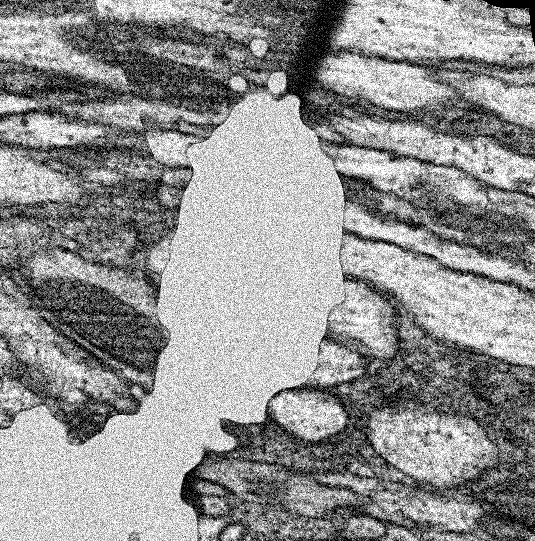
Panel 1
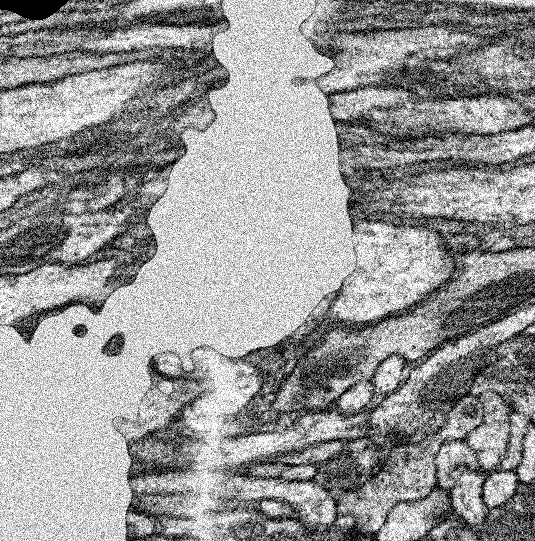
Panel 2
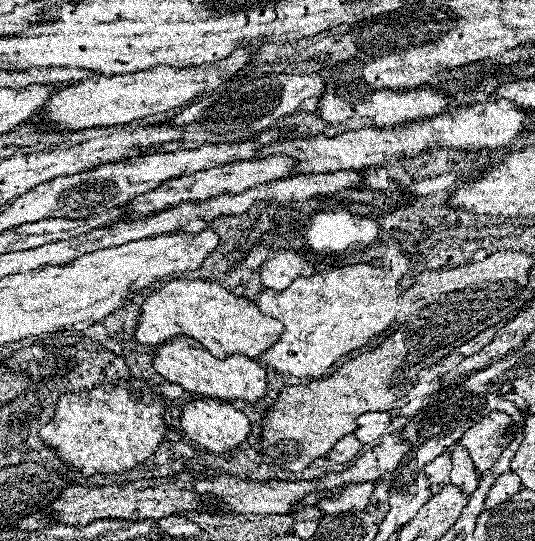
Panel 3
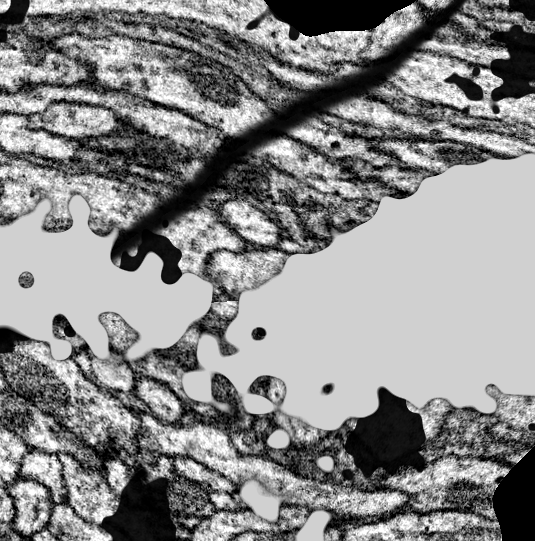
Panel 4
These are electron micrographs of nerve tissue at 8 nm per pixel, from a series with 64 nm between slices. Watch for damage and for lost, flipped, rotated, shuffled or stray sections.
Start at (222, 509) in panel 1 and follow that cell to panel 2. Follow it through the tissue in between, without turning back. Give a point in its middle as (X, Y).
(301, 473)

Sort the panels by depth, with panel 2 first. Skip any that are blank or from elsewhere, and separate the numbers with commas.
2, 4, 3, 1

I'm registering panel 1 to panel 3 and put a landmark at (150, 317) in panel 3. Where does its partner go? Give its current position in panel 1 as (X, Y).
(370, 321)

